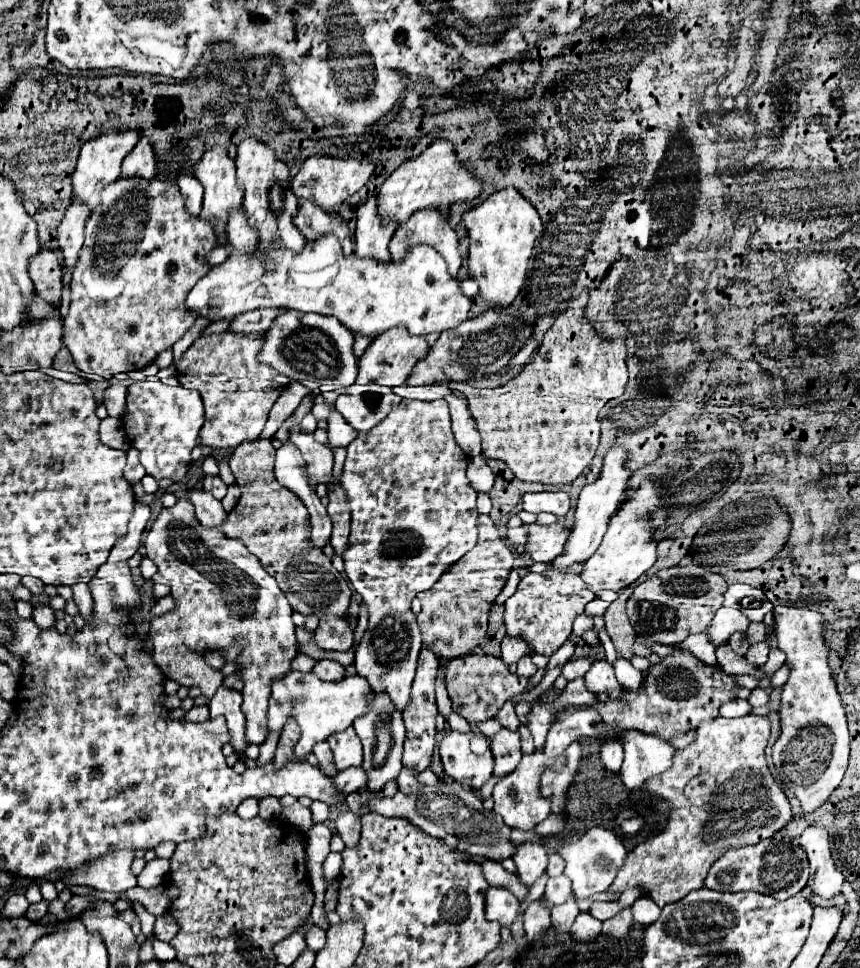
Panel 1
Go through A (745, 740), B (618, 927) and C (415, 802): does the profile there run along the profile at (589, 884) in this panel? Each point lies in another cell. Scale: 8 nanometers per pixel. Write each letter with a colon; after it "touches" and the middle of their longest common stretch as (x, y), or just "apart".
A: touches (618, 871)
B: apart
C: touches (511, 838)

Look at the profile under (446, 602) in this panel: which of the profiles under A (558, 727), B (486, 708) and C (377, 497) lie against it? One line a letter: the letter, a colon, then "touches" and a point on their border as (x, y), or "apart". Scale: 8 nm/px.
A: apart
B: touches (460, 656)
C: touches (474, 545)

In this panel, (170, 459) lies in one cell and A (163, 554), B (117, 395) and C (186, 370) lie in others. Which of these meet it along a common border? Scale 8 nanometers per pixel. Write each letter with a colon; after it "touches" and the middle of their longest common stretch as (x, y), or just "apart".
A: apart
B: touches (126, 400)
C: touches (202, 404)

